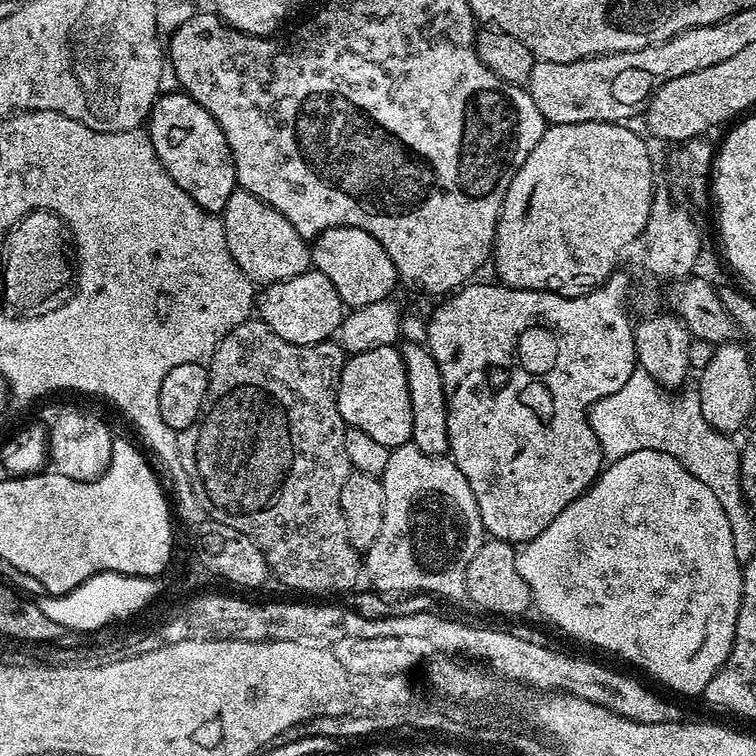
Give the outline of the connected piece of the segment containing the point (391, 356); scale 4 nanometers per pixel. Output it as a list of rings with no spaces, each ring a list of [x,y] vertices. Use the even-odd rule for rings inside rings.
[[[388,344],[349,355],[336,382],[336,405],[347,427],[363,430],[389,450],[409,443],[412,438],[412,407],[401,349]]]

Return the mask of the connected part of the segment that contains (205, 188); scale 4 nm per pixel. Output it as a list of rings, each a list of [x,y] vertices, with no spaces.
[[[183,90],[175,91],[165,91],[152,103],[152,110],[148,113],[146,121],[148,140],[152,144],[152,149],[158,154],[162,166],[170,174],[170,178],[174,178],[174,182],[178,182],[178,186],[182,186],[182,190],[186,190],[186,194],[190,194],[190,198],[194,198],[194,202],[198,202],[198,206],[202,206],[202,210],[213,214],[223,213],[226,198],[230,198],[230,194],[235,192],[238,187],[235,162],[232,161],[226,135],[219,128],[218,122],[193,96],[189,96]]]

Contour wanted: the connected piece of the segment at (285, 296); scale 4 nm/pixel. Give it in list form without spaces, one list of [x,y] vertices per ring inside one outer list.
[[[315,270],[298,274],[286,282],[267,285],[261,292],[264,293],[261,296],[259,293],[254,300],[259,319],[270,326],[278,338],[286,338],[291,344],[321,344],[323,340],[332,340],[346,313],[338,290],[334,290],[334,282]]]

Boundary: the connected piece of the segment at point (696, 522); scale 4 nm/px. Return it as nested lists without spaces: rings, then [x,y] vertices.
[[[634,450],[634,454],[626,454],[626,458],[611,461],[596,477],[588,491],[583,492],[538,538],[529,540],[517,551],[516,565],[518,574],[526,582],[532,592],[532,604],[552,624],[557,624],[568,636],[581,640],[584,644],[593,644],[604,652],[613,652],[621,656],[628,664],[641,668],[648,676],[653,676],[660,684],[665,684],[672,692],[681,692],[684,696],[697,696],[714,678],[717,670],[724,665],[734,642],[736,619],[740,609],[740,595],[744,585],[742,562],[734,554],[734,538],[730,530],[730,522],[726,518],[726,510],[718,498],[714,498],[714,490],[706,486],[706,482],[698,482],[690,470],[686,470],[670,454],[658,450]]]

